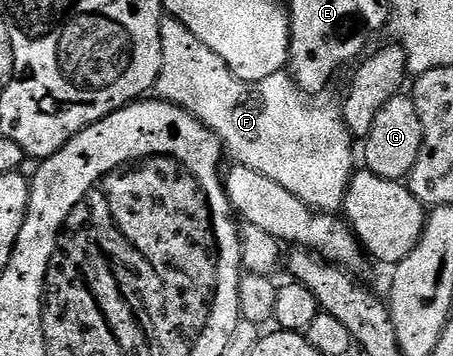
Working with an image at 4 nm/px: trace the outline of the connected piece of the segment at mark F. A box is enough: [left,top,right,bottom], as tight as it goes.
[153,17,357,213]

